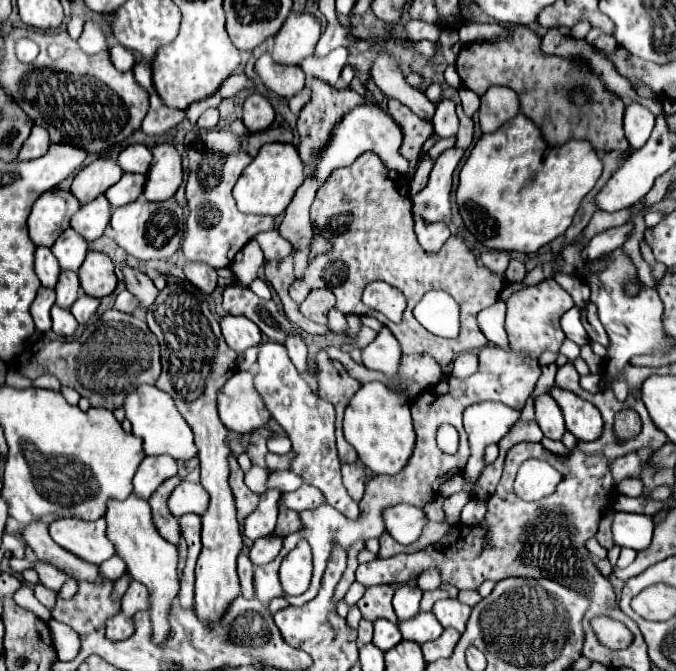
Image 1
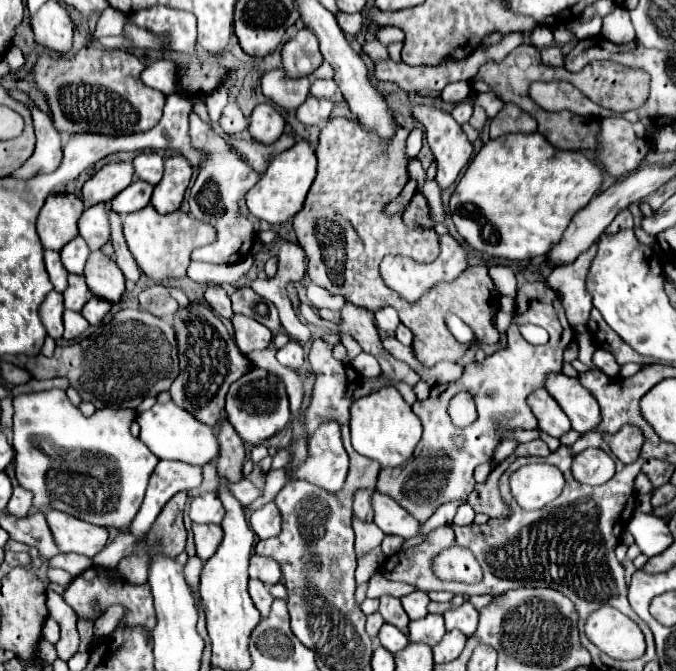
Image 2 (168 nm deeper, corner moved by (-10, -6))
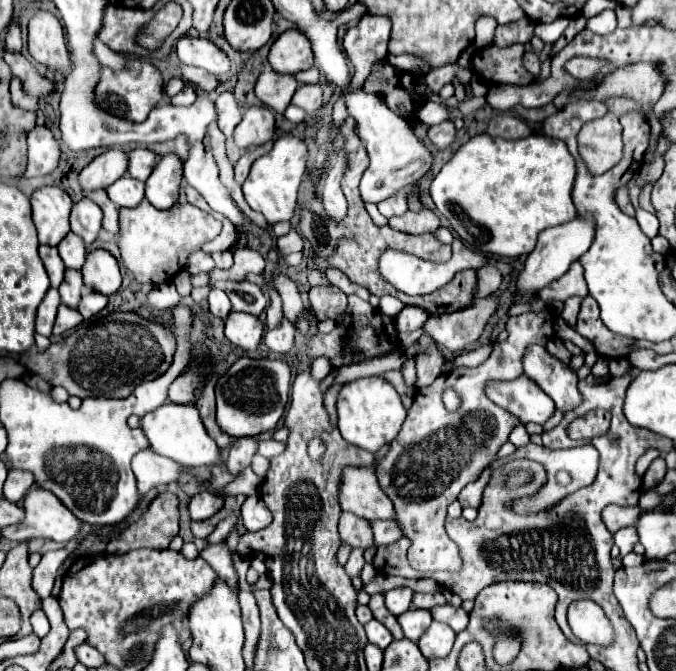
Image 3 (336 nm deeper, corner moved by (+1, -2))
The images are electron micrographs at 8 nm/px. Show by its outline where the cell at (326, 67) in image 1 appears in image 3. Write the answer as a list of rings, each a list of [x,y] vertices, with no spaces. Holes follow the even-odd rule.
[[[304,84],[296,90],[292,104],[306,110],[308,114],[314,114],[324,102],[322,102],[322,88],[320,84]]]

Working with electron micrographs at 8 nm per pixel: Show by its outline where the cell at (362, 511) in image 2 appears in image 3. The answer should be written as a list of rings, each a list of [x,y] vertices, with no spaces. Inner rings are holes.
[[[344,512],[340,516],[340,538],[342,538],[342,542],[362,548],[362,550],[366,550],[374,544],[374,536],[368,526],[368,520],[358,518],[350,512]]]

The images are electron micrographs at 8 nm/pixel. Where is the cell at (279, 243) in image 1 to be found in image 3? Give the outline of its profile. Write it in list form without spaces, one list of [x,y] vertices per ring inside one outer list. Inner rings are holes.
[[[292,230],[292,232],[288,232],[286,236],[280,236],[278,242],[276,242],[276,246],[278,246],[278,252],[280,252],[280,254],[300,252],[300,250],[304,248],[304,238],[302,238],[296,230]]]

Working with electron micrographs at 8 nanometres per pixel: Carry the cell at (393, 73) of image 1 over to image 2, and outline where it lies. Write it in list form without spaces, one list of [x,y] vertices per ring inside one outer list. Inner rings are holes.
[[[413,104],[413,116],[427,130],[427,142],[437,160],[437,184],[441,190],[449,188],[459,172],[467,166],[473,156],[473,146],[467,142],[465,132],[453,120],[451,114],[443,110],[427,110],[423,104]]]

